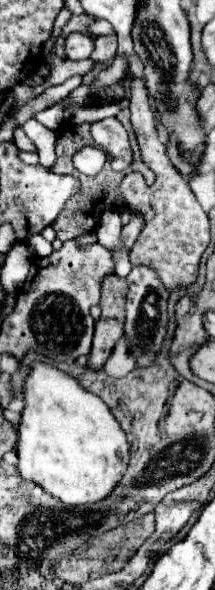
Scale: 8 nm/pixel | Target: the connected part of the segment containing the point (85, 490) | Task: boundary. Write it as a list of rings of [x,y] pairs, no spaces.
[[[34,362],[24,380],[24,410],[18,426],[18,472],[66,506],[106,498],[128,466],[126,434],[110,408],[68,372]]]

